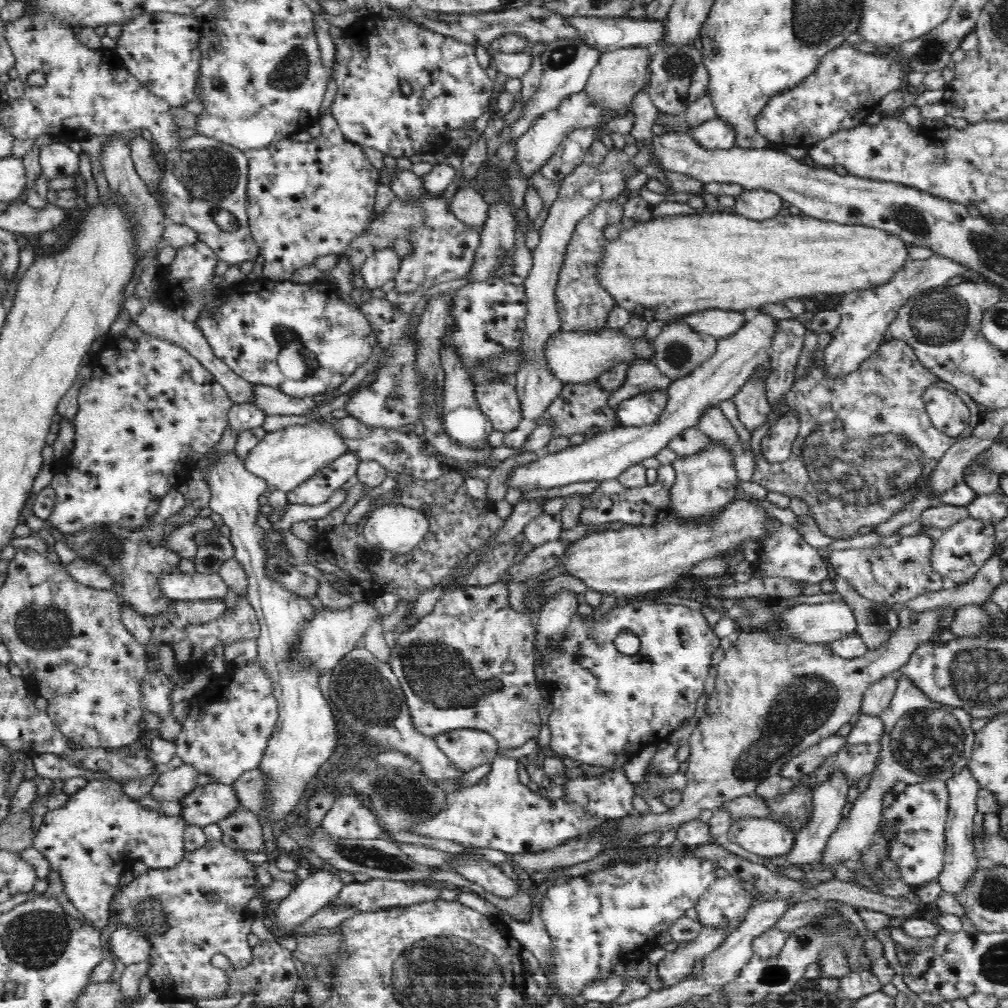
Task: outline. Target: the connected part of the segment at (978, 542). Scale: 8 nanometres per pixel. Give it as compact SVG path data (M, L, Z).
M968 516L941 531L942 534L934 542L929 556L932 570L936 570L942 578L951 578L956 583L972 580L982 568L984 561L988 560L995 551L996 527L994 522L990 523L988 519L975 519Z

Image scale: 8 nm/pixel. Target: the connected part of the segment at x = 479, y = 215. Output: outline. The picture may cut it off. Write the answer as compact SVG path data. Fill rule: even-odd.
M469 185L457 188L449 200L452 212L465 226L472 226L475 230L482 230L487 220L487 201L479 191Z

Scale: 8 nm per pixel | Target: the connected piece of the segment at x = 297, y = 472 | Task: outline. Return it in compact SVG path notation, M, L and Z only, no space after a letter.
M334 424L295 425L281 431L267 433L251 450L244 460L246 471L264 480L276 490L290 492L296 486L306 483L314 475L326 469L340 455L347 452L346 438L340 435Z

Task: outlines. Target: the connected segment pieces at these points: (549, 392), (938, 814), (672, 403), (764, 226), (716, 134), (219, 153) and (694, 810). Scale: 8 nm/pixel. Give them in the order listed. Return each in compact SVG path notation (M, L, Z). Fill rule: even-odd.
M580 163L564 180L561 182L556 200L549 208L548 217L544 221L543 227L539 231L539 244L532 251L533 266L528 278L523 282L525 293L527 294L526 329L521 343L521 349L525 350L525 362L516 376L516 391L521 403L523 418L535 420L542 416L550 402L560 395L564 383L557 379L548 368L548 361L544 357L544 348L549 338L554 333L561 330L561 323L556 308L554 289L558 282L558 275L562 261L564 260L568 243L570 242L576 224L587 217L596 205L604 200L615 200L614 194L610 196L596 196L588 198L584 194L584 188L593 182L600 182L600 172L598 169Z
M930 780L928 782L924 782L922 784L916 784L912 786L908 786L906 790L903 793L898 794L896 796L896 803L893 804L892 807L886 809L884 812L884 819L883 822L880 824L884 824L884 822L888 821L897 828L897 836L895 837L894 841L890 841L889 849L890 849L890 861L894 862L894 865L896 866L896 871L898 871L898 875L900 875L900 879L902 882L907 885L908 887L922 887L925 885L928 885L929 883L935 882L939 880L940 874L943 872L943 862L944 862L944 856L945 856L945 827L947 822L947 815L948 815L948 791L947 786L945 785L945 781L934 781Z
M759 312L750 324L746 323L738 332L718 341L715 354L700 364L688 376L673 381L667 389L668 400L660 418L654 424L638 428L622 428L606 431L600 436L586 440L583 444L563 449L557 453L540 457L536 462L516 466L506 476L507 489L514 488L521 493L534 492L540 488L552 488L580 483L586 480L615 480L628 468L652 458L667 447L676 435L688 427L698 426L700 418L710 407L720 405L721 401L732 399L743 384L753 377L759 366L771 360L770 342L775 339L774 320L770 315Z
M711 213L702 214L702 216L664 216L664 218L653 218L648 224L640 224L630 228L628 232L622 232L622 236L616 242L608 244L608 250L604 248L604 254L599 258L597 266L597 280L608 294L616 301L618 306L622 306L631 315L639 315L644 320L660 320L667 324L670 316L684 316L708 309L732 310L744 312L744 310L761 310L764 304L780 304L786 300L804 300L811 299L812 296L844 296L850 292L856 292L857 289L868 289L876 285L884 285L889 278L910 260L908 252L909 245L904 244L904 240L898 235L888 231L877 229L864 225L849 225L842 223L833 223L832 221L823 221L806 215L776 215L771 219L763 221L752 220L738 213Z
M716 116L695 128L694 139L708 149L729 149L736 146L736 131Z
M201 135L180 141L175 149L168 152L166 160L162 184L165 218L192 227L198 238L219 256L219 260L229 265L244 260L254 262L260 251L249 230L246 195L249 164L243 151L214 137ZM217 208L230 210L238 218L240 228L236 232L228 234L217 228L211 217Z
M936 606L918 613L910 626L896 627L876 648L869 649L864 656L851 659L834 653L829 644L808 644L807 641L786 639L783 635L776 637L774 633L766 632L740 635L735 645L723 652L723 658L717 666L718 682L715 682L714 694L707 699L706 714L699 718L694 734L688 739L691 751L687 760L687 784L682 792L682 802L664 814L649 813L623 820L621 834L648 836L654 832L670 832L688 822L699 820L704 810L714 811L726 801L754 794L757 782L775 775L787 760L846 726L853 714L859 712L864 692L895 670L900 671L920 643L932 641L950 608L955 609L954 606Z

